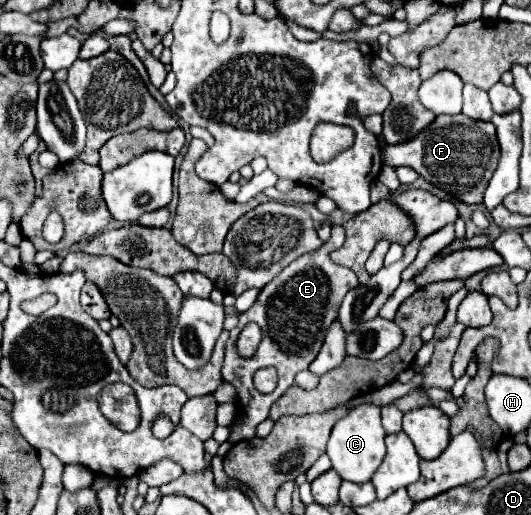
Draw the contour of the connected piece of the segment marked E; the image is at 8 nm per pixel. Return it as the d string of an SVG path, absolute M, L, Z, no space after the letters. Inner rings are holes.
M332 225L332 237L328 243L324 243L318 251L302 255L300 259L296 259L296 263L292 263L284 271L280 271L280 275L276 275L276 279L272 279L260 291L256 303L248 311L240 313L240 321L230 331L230 339L226 341L226 357L224 357L224 365L222 365L222 379L236 387L240 411L244 411L244 423L234 425L230 429L230 443L254 439L254 429L258 423L262 423L268 417L272 403L288 387L294 385L296 373L308 369L308 365L316 359L316 355L324 343L326 329L338 317L338 309L340 309L344 295L358 285L358 279L352 269L340 267L330 259L330 253L340 249L342 243L344 243L342 225ZM250 321L260 325L262 343L252 359L242 359L236 353L236 339ZM262 367L276 367L276 371L278 371L278 387L268 395L258 393L252 383L254 373Z

